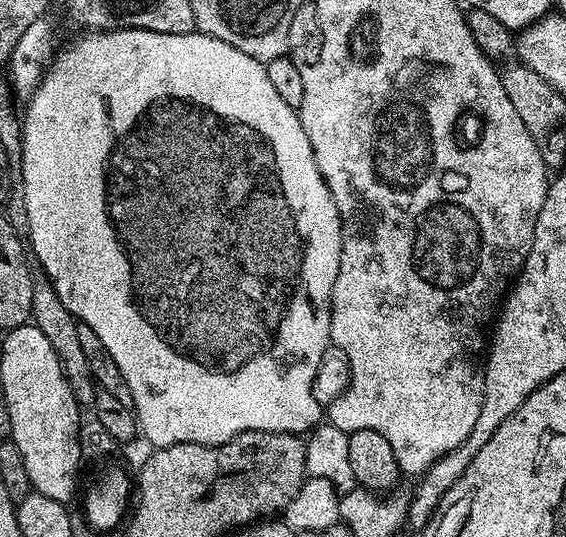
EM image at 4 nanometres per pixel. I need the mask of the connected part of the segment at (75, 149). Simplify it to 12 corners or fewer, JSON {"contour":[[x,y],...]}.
{"contour":[[86,32],[28,246],[154,447],[324,418],[342,221],[265,65]]}

